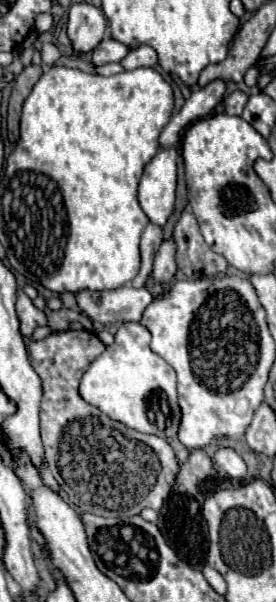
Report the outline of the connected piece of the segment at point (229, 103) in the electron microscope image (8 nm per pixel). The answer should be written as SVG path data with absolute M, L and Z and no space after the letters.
M234 91L232 95L228 95L224 99L224 107L226 107L226 113L228 115L242 115L242 109L246 105L248 97L242 93L242 91Z

